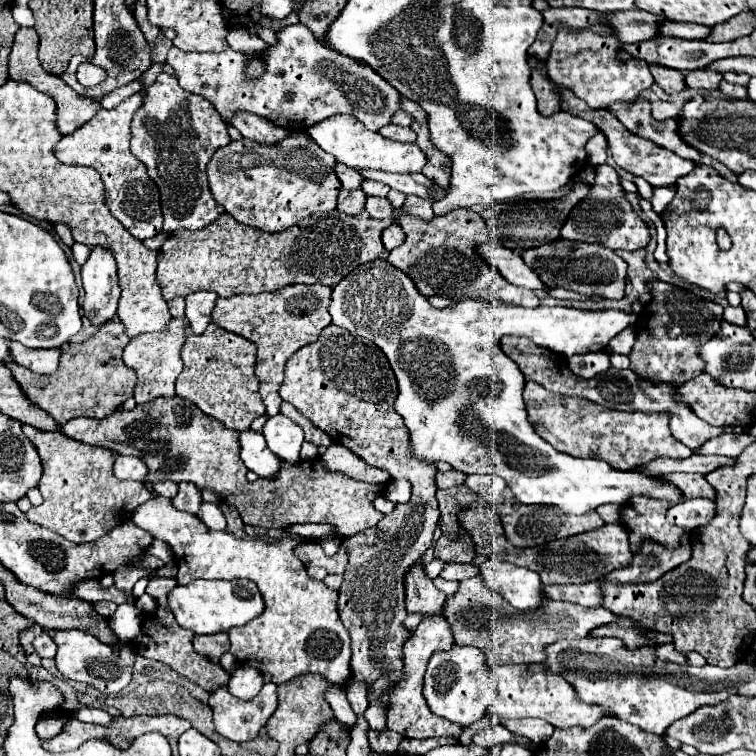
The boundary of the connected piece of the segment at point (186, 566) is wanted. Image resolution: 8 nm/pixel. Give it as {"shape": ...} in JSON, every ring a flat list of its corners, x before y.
{"shape":[[151,498,149,502,137,506,133,512,131,520,149,532,153,538,163,540,171,546,175,554,175,564,179,566,177,574,177,584,189,584,195,578,223,578,223,580,233,580,233,578,247,578,257,584,263,600,265,600,265,610,247,622,245,626,235,626,229,630,229,640,231,648,229,652,237,658,239,664,255,666,261,674,271,674,275,684,285,684,301,674,319,674,325,680,333,684,343,684,349,678,349,658,351,658,351,648,349,648,349,632,345,630,343,622,339,620,337,614,337,592,327,588,319,580,311,580,307,576,305,564,293,554,293,548,299,544,291,538,283,538,277,544,265,544,265,542,255,542,255,540,239,540,227,532,215,532,209,530,197,516,185,514,177,510,171,500,167,498]]}

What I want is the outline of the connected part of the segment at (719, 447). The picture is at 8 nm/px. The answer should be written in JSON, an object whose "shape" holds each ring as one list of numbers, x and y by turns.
{"shape":[[721,434,717,438,711,438,709,442,705,442,699,450,695,450,697,454,719,454,719,456,737,456,741,454,743,448,747,448,751,442,755,442,755,438,751,434]]}

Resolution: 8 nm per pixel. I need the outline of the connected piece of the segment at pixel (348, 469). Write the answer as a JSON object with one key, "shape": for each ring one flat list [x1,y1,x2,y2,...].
{"shape":[[331,444,327,448,327,452,321,456,321,460,325,462,325,466,329,466,329,470,349,474,349,476,353,476,357,480,363,480,363,482,385,484,389,480,389,472,379,470,375,466,367,466,357,454,347,450,343,444]]}

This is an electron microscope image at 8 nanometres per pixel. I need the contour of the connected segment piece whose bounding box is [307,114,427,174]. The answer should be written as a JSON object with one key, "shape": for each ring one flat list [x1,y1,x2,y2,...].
{"shape":[[336,114,333,118,327,118,325,122,311,126,307,132,325,152,333,154,337,162,343,162,351,168,377,168,385,172,413,174,420,173,427,164,425,154,416,143,401,143,384,138,378,132,367,130,349,114]]}

